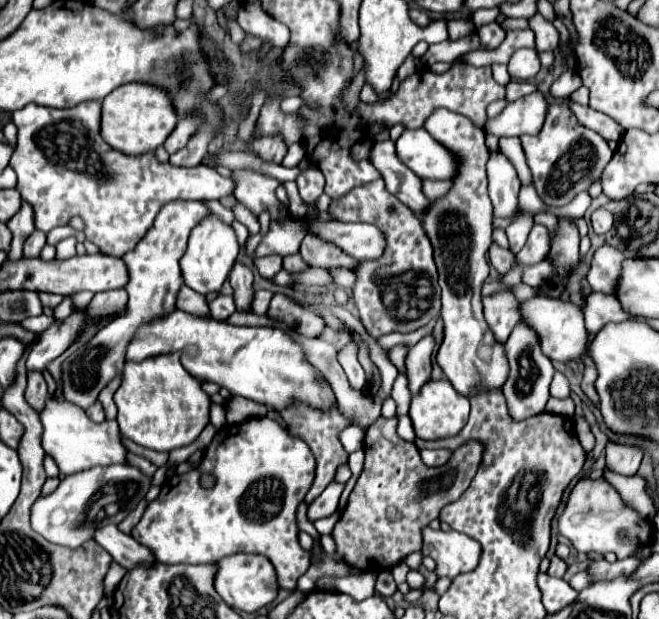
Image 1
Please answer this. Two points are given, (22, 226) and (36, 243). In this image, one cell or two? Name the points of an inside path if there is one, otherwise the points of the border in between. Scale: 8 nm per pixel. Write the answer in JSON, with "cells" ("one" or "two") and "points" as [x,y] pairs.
{"cells":"two","points":[[23,257],[26,240],[29,239],[30,234],[32,234],[32,232],[34,232],[35,229]]}

